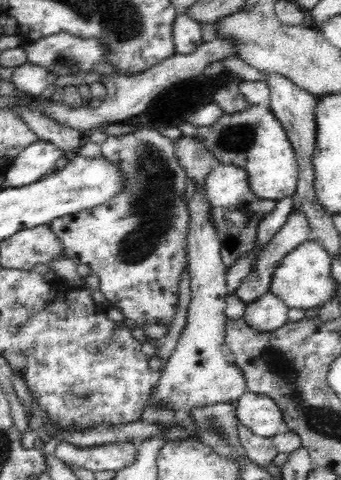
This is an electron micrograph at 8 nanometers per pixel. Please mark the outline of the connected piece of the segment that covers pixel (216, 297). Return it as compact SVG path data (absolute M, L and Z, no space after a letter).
M181 135L176 138L175 155L179 158L179 164L186 171L186 175L197 184L197 196L188 200L190 222L189 233L186 238L186 257L188 258L187 270L190 278L190 294L191 301L188 305L188 315L186 317L185 326L183 327L180 337L176 344L175 350L169 361L161 370L159 381L153 387L153 392L149 398L149 404L154 405L155 413L157 409L171 409L172 413L182 411L190 413L191 409L198 409L205 405L235 403L239 397L248 392L248 381L244 379L244 373L236 364L230 364L226 360L226 348L224 344L226 329L226 296L229 290L226 287L227 267L223 265L223 257L220 251L219 235L215 230L215 225L211 222L211 208L208 208L207 201L203 198L203 184L207 174L211 172L211 168L221 165L212 154L208 153L203 146L203 141L195 139L195 137L187 137Z

